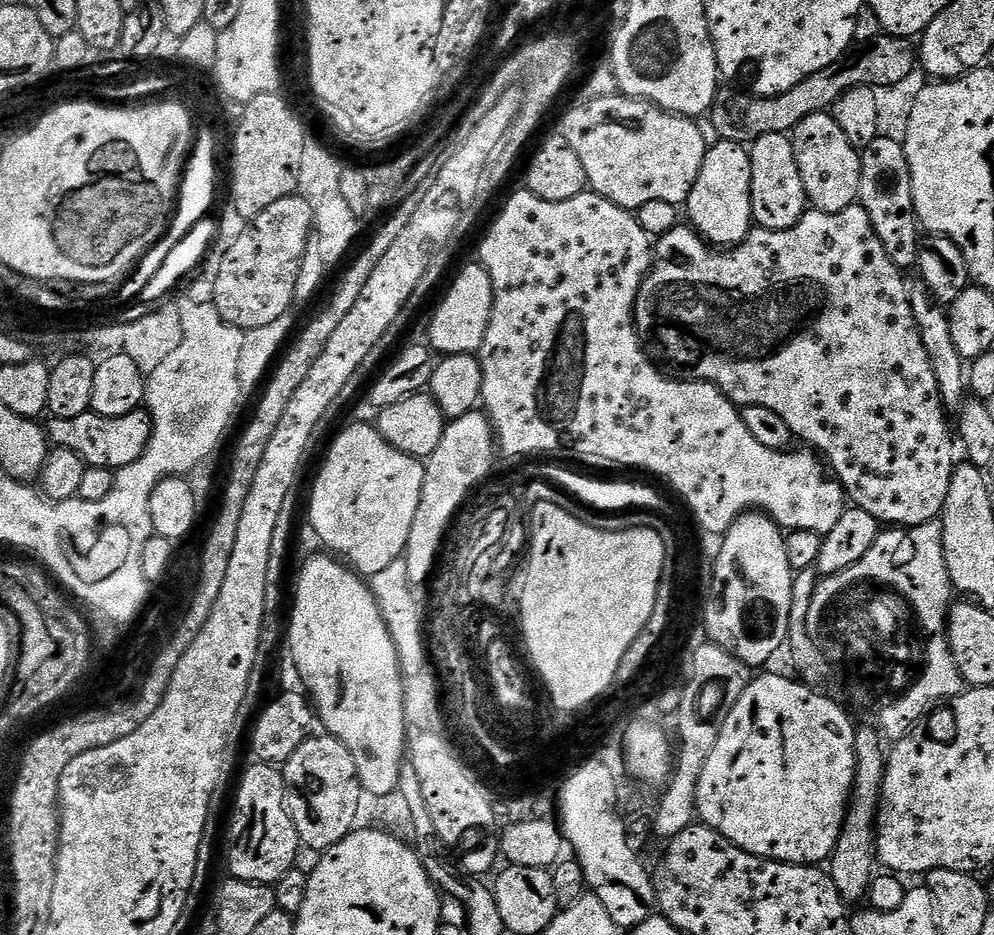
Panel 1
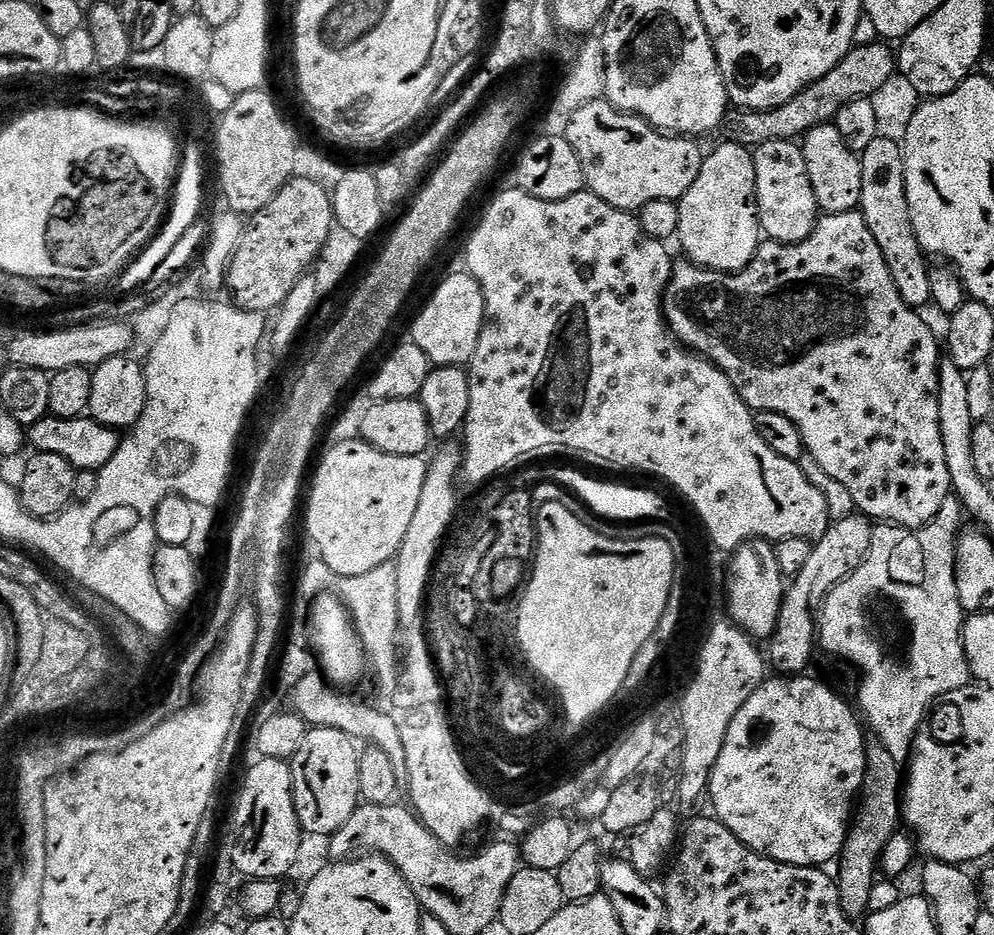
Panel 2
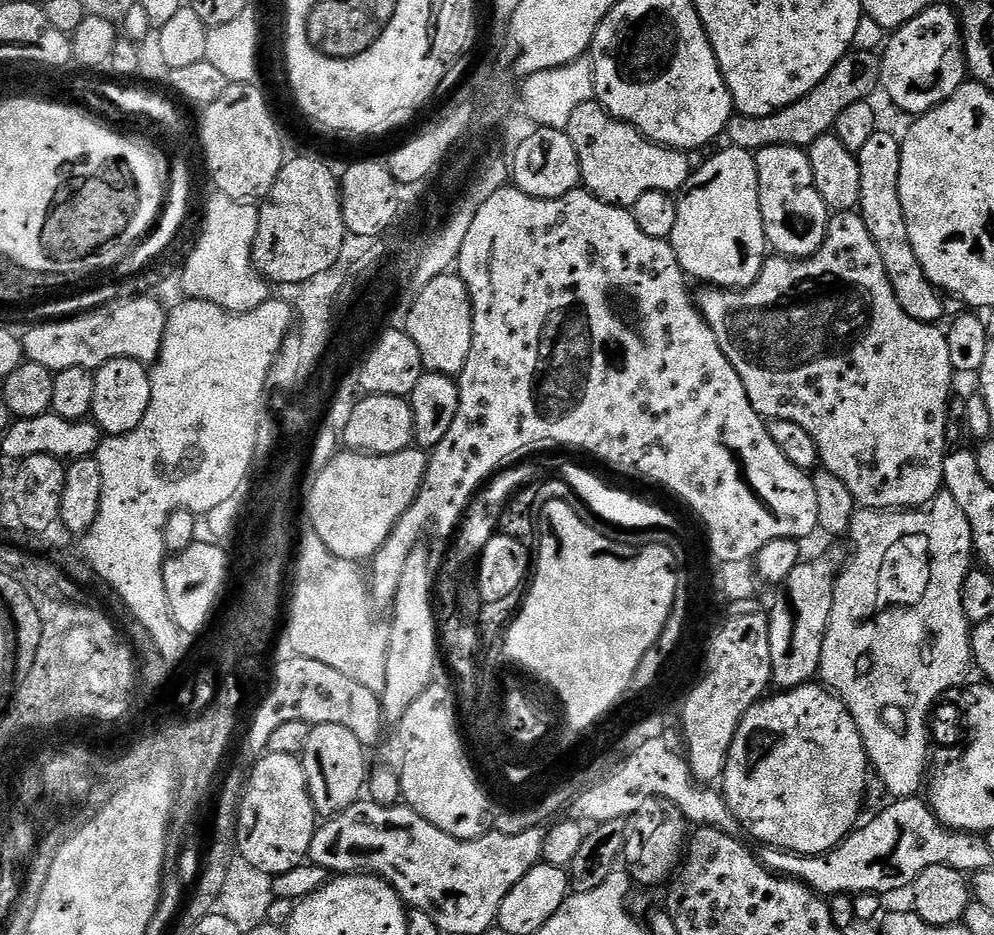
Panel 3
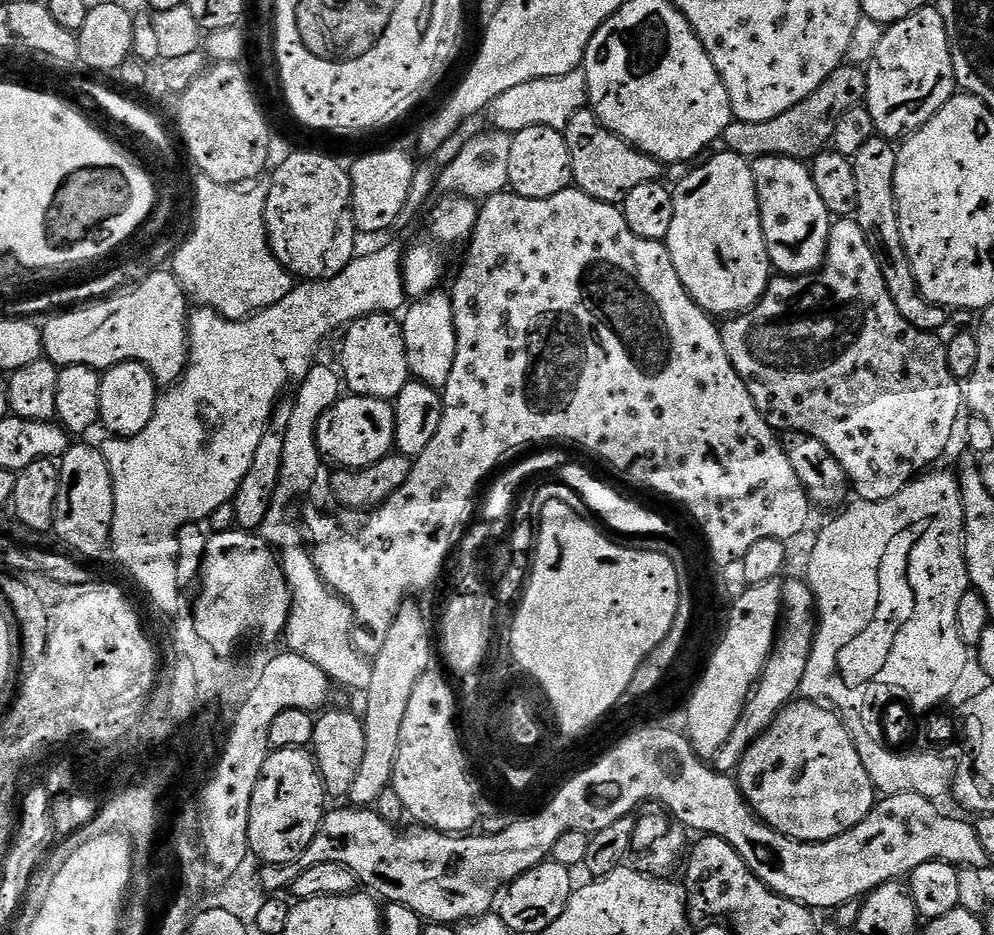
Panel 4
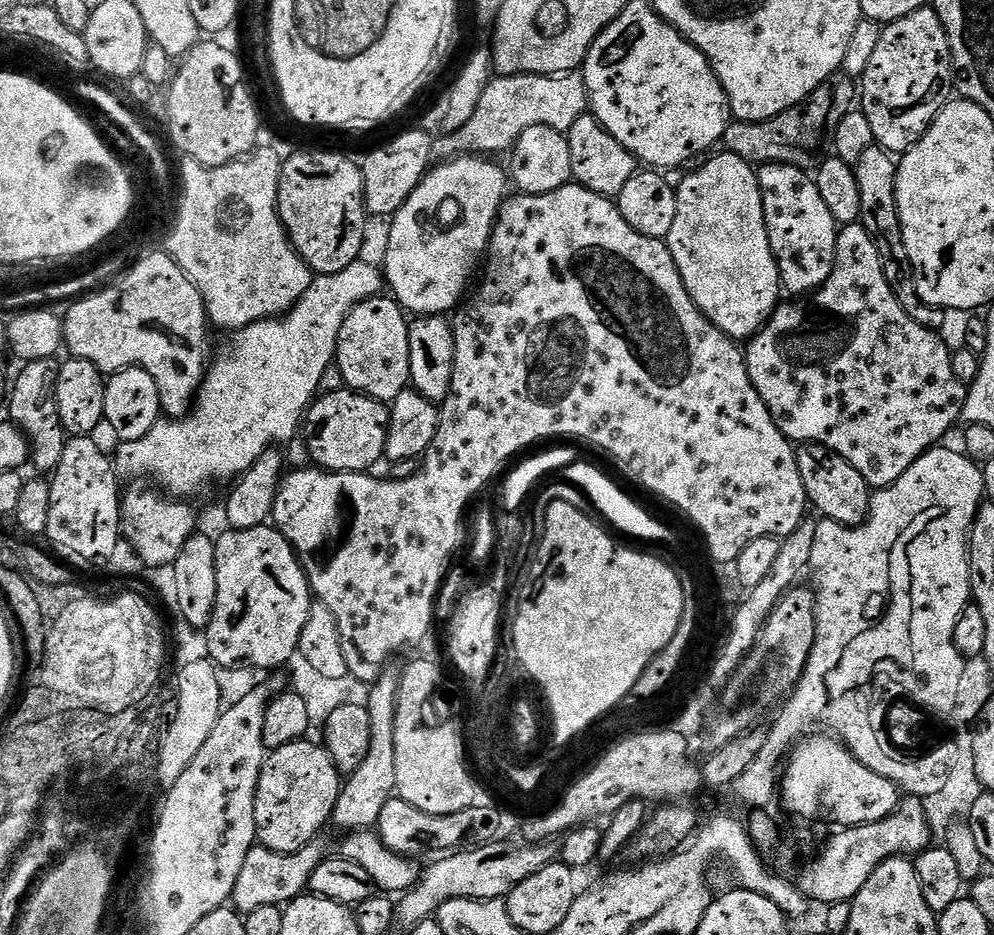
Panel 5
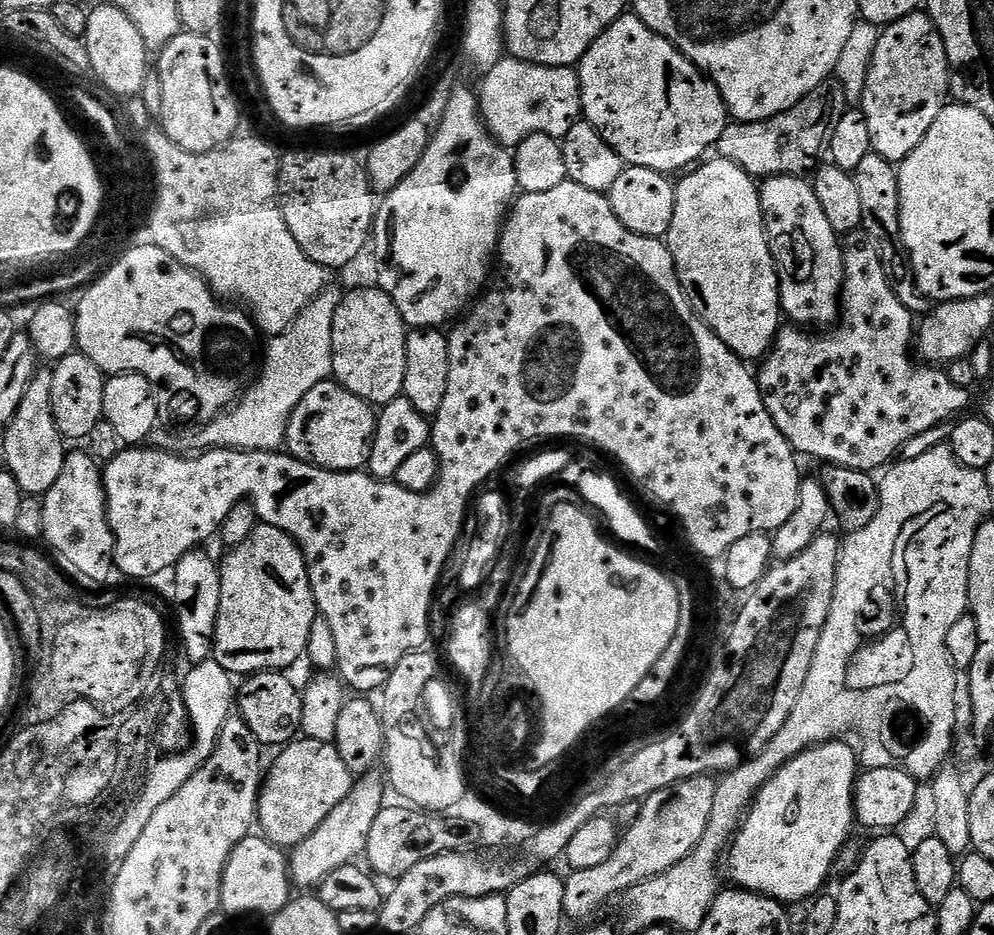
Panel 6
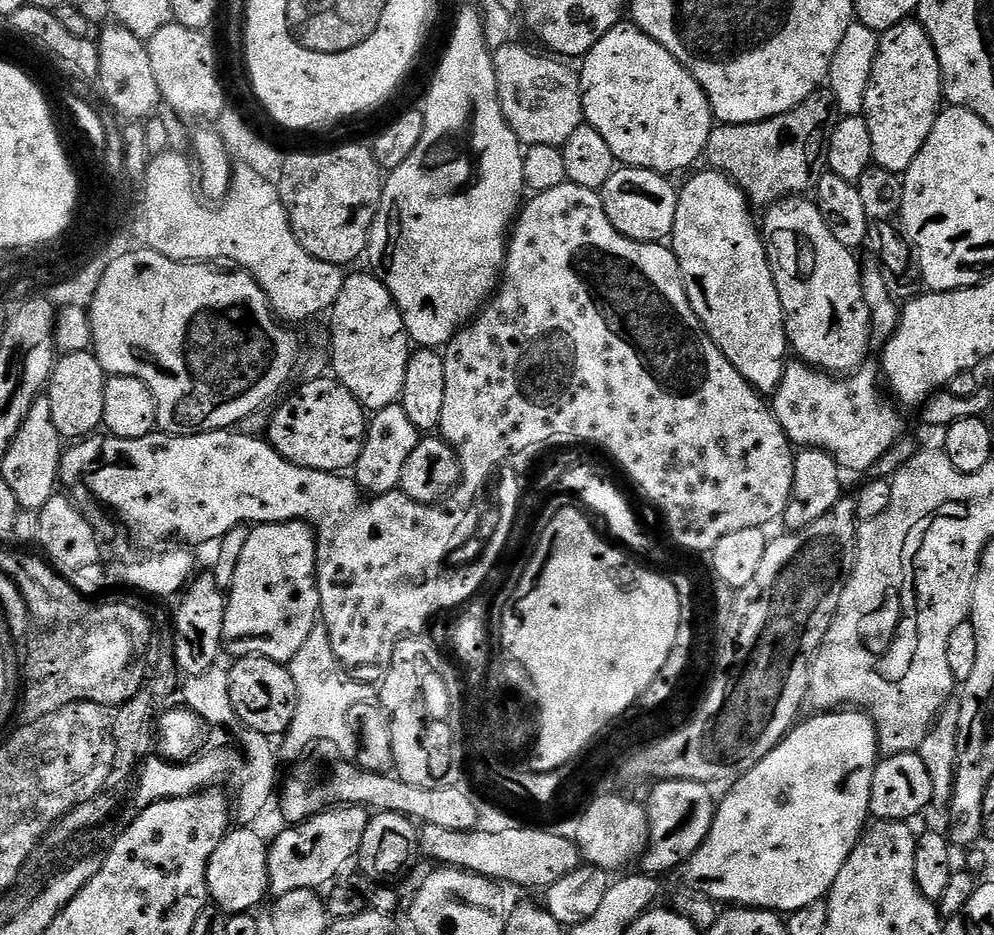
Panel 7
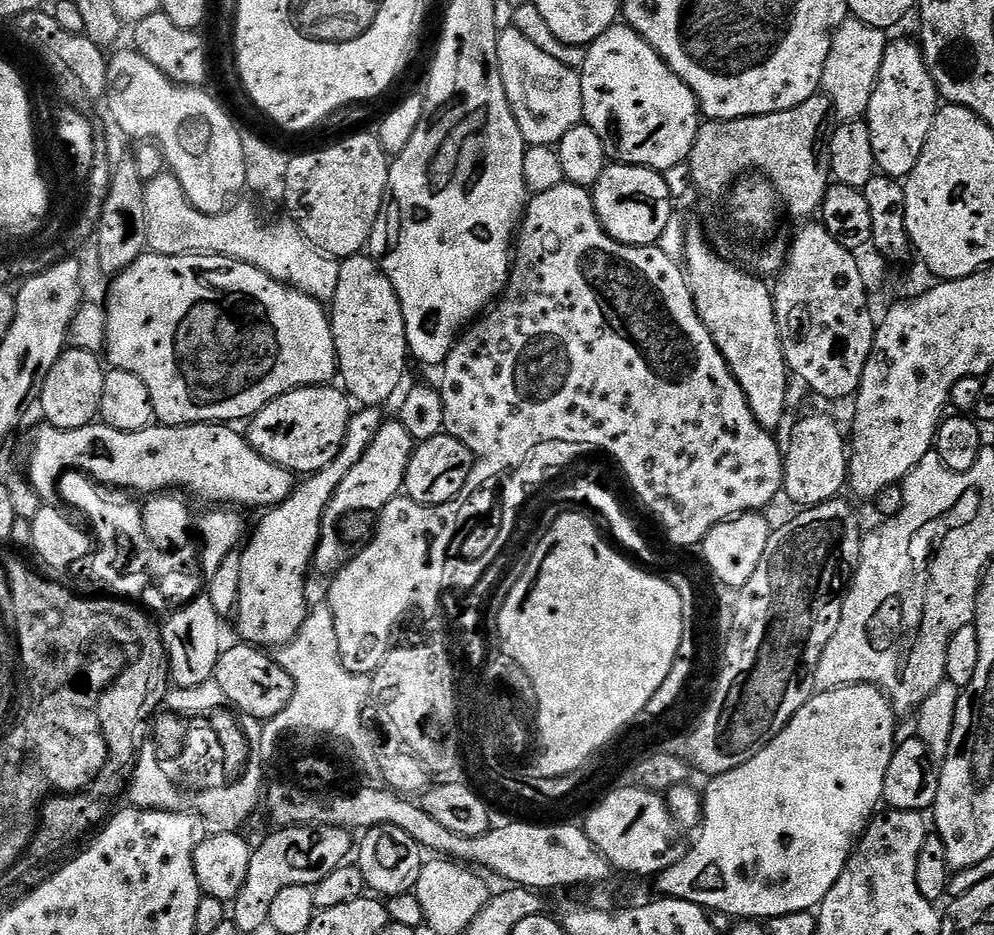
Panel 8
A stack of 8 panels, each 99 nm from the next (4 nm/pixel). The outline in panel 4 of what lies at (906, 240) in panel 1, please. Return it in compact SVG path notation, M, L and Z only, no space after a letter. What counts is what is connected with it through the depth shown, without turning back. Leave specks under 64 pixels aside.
M877 134L870 142L863 144L850 159L854 166L854 186L856 187L856 211L854 219L862 226L862 234L866 234L866 242L874 250L874 254L882 264L882 278L886 278L886 290L890 290L890 298L894 298L894 306L898 306L898 314L910 326L923 332L939 333L940 327L950 320L949 309L939 304L931 304L920 292L918 282L914 278L914 270L910 266L910 258L902 242L902 230L898 222L898 206L894 194L894 170L898 148L891 140L885 140Z

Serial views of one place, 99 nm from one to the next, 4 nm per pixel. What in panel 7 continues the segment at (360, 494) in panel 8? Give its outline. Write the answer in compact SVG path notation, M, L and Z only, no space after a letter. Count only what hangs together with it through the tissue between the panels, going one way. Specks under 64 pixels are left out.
M397 403L386 406L382 410L371 413L366 424L364 434L364 445L360 451L360 457L354 469L354 479L361 489L368 494L392 494L400 487L402 478L402 466L406 466L406 458L414 454L414 446L418 446L422 439L422 433L410 422L410 417L406 414L404 407Z

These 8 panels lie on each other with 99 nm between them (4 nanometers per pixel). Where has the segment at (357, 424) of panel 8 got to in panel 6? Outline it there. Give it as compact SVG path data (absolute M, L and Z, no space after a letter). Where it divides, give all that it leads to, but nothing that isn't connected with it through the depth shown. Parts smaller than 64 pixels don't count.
M261 523L220 564L222 598L218 602L216 636L212 640L212 656L233 677L247 678L257 672L286 669L300 654L306 652L311 627L318 617L316 599L310 586L308 567L300 547L277 527Z

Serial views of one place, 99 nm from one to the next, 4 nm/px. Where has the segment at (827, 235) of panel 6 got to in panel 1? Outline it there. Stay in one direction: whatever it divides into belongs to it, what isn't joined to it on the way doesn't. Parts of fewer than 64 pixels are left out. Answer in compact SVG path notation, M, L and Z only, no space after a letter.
M762 134L750 145L750 198L752 218L766 230L790 230L810 205L802 174L798 174L798 158L794 158L792 137L788 134Z

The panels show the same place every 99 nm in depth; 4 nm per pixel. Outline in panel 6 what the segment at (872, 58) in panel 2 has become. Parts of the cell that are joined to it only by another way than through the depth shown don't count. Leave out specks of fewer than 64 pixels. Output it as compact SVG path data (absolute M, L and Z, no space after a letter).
M829 78L810 90L802 102L790 106L790 110L774 118L753 124L729 123L728 129L720 136L719 155L742 166L742 170L746 170L753 178L804 176L821 163L820 155L825 155L834 126L838 126L838 118L842 118L848 103L842 86Z

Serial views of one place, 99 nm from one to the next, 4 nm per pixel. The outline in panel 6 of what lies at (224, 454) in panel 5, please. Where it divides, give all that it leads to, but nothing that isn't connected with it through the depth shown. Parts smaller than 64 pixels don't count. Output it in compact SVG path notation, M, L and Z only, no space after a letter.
M325 288L283 334L267 341L268 349L262 352L262 367L245 388L244 395L228 411L203 425L205 449L236 448L240 452L275 453L285 447L284 435L290 414L294 414L298 402L302 402L314 386L332 376L334 314L342 299L334 288Z

